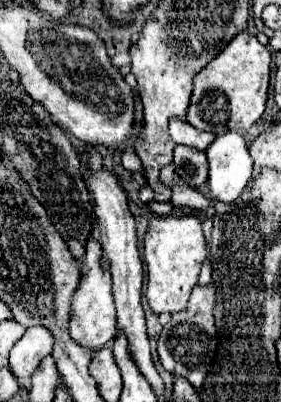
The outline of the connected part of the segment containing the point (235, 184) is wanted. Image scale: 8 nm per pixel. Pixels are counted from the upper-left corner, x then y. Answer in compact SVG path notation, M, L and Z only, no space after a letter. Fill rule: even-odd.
M238 132L218 136L206 150L210 164L210 192L220 202L234 202L252 178L252 158Z

